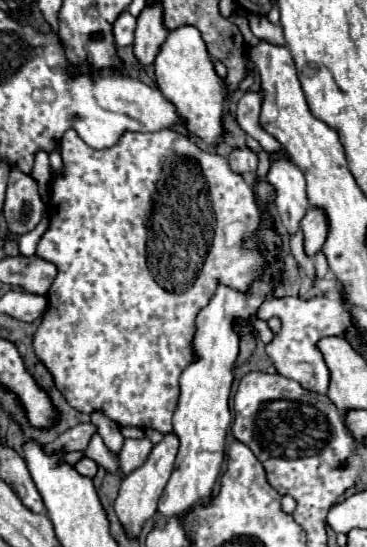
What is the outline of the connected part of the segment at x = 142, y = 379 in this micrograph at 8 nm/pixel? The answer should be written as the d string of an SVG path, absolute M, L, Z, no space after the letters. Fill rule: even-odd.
M161 129L155 133L125 133L119 139L119 145L101 151L91 149L75 131L67 131L61 141L61 157L63 157L63 175L59 179L53 179L51 197L47 203L49 229L37 245L37 255L45 261L51 261L57 267L57 277L49 289L49 307L33 337L35 355L49 369L55 387L63 393L67 403L77 411L91 413L95 409L103 409L103 413L107 413L107 417L111 417L121 427L133 425L139 429L157 429L161 433L169 433L171 419L179 399L179 377L183 369L195 361L193 337L197 313L211 301L219 283L239 293L247 293L253 281L263 279L265 275L267 259L257 239L257 231L261 227L261 211L255 201L255 191L251 183L245 181L243 175L231 171L225 157L221 157L215 151L201 149L187 135L179 135L169 129ZM235 221L243 221L245 227L243 233L239 233L237 237L235 233L229 233L229 225Z

